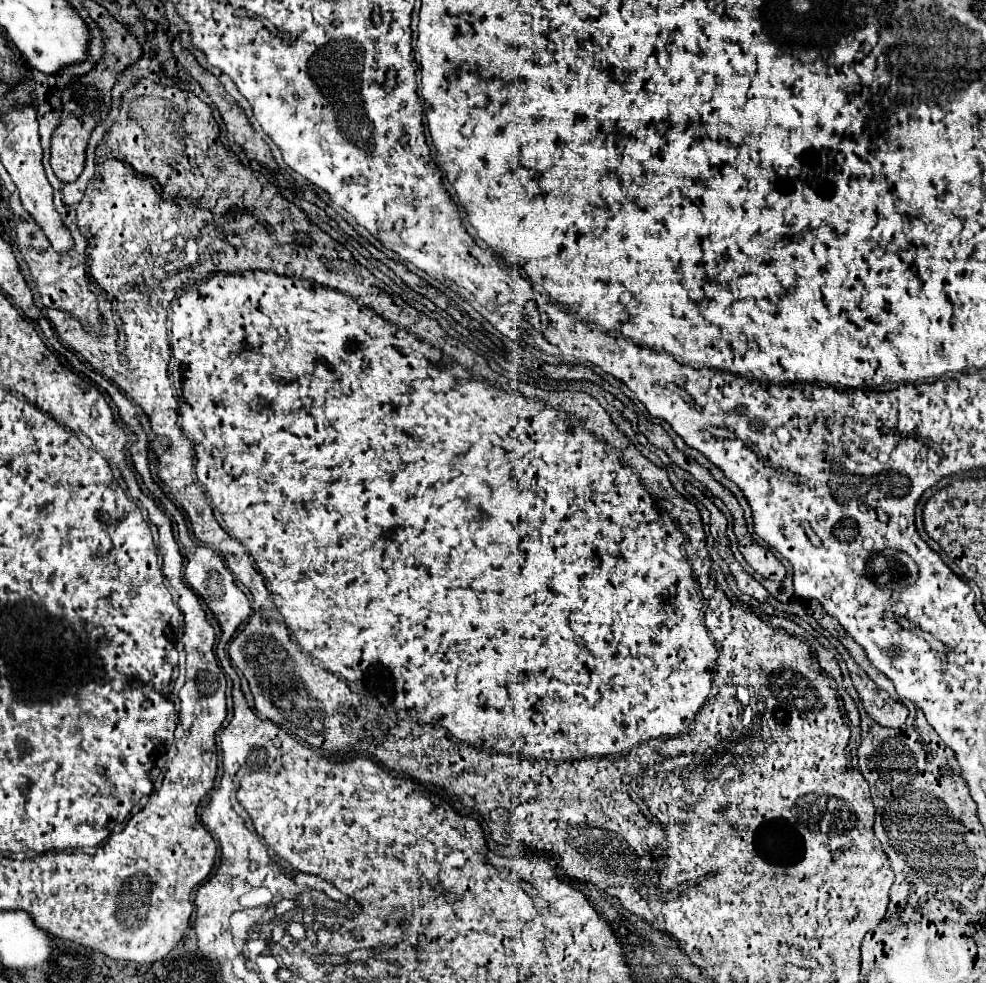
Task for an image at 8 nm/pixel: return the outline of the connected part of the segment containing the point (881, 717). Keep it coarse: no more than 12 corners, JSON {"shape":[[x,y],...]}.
{"shape":[[841,651],[867,715],[899,729],[907,707],[891,699]]}

